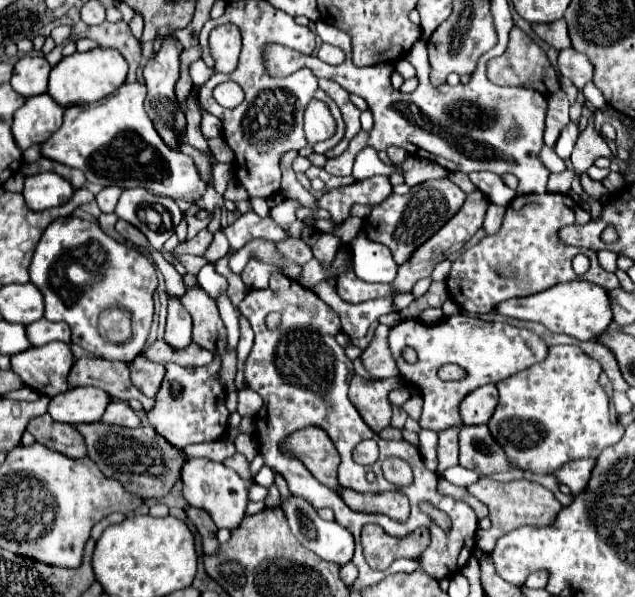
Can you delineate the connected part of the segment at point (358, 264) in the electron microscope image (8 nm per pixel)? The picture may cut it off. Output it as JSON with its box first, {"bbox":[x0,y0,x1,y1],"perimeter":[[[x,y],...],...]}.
{"bbox":[352,235,398,283],"perimeter":[[[362,235],[352,241],[354,253],[354,271],[362,281],[376,281],[376,283],[390,283],[396,279],[398,265],[392,259],[388,247],[380,243],[368,243]]]}

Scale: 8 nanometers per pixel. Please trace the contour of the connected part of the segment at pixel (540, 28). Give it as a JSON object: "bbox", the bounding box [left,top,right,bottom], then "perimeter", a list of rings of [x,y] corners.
{"bbox":[532,19,570,51],"perimeter":[[[558,19],[554,23],[540,23],[540,25],[536,23],[536,25],[532,25],[532,29],[542,41],[546,41],[548,45],[552,45],[558,51],[570,45],[570,37],[568,37],[568,29],[566,29],[564,19]]]}

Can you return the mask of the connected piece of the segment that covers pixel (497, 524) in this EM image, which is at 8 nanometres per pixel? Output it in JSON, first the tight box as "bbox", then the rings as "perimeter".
{"bbox":[468,477,562,551],"perimeter":[[[480,477],[474,485],[468,487],[468,491],[484,501],[484,505],[490,509],[490,519],[492,519],[492,527],[488,531],[478,531],[476,533],[476,543],[480,549],[484,551],[492,551],[494,543],[500,535],[506,535],[522,525],[532,525],[532,527],[544,527],[556,521],[558,511],[562,509],[562,505],[558,503],[558,499],[544,489],[538,483],[532,483],[528,479],[520,479],[520,481],[510,481],[510,483],[500,483],[488,477]]]}

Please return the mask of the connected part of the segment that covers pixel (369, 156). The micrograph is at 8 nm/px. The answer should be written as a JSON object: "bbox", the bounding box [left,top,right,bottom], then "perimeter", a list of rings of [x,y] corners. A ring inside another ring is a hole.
{"bbox":[352,147,403,181],"perimeter":[[[368,147],[368,149],[364,149],[364,151],[356,157],[352,177],[358,181],[358,179],[374,177],[374,175],[392,175],[394,173],[403,175],[400,169],[395,169],[392,165],[384,165],[384,163],[378,159],[378,153]]]}

